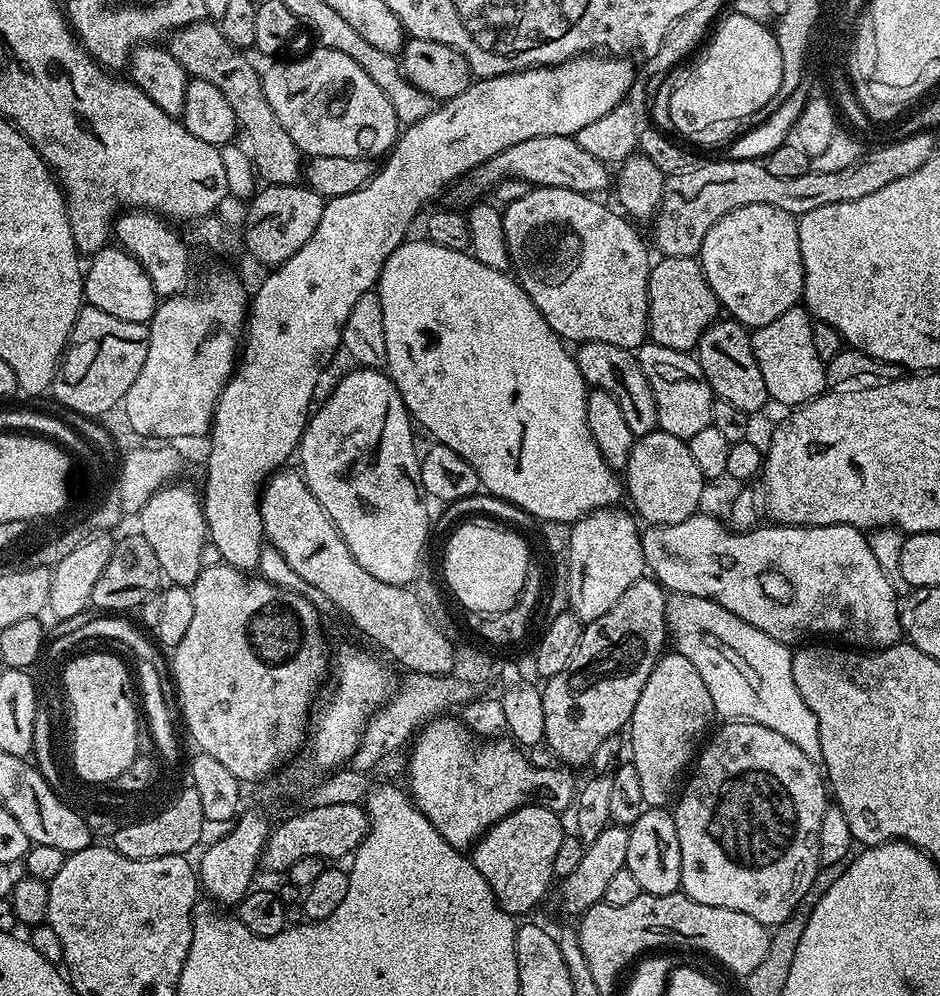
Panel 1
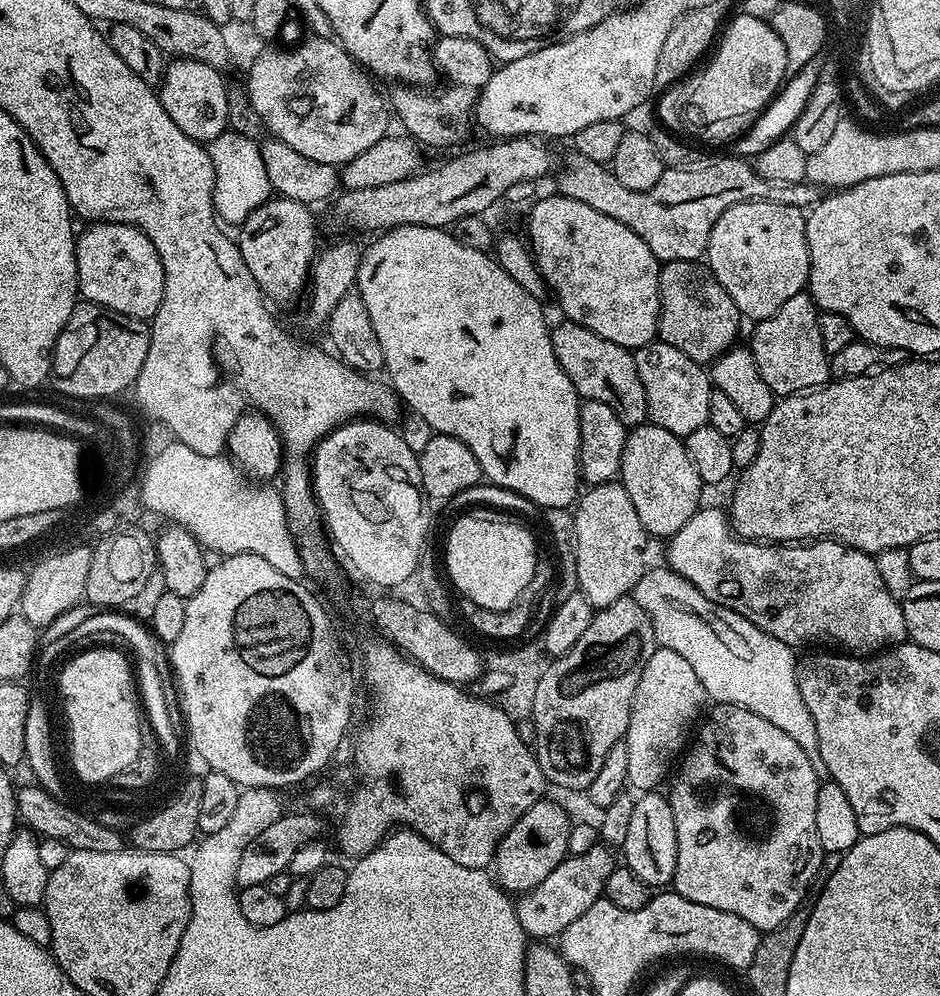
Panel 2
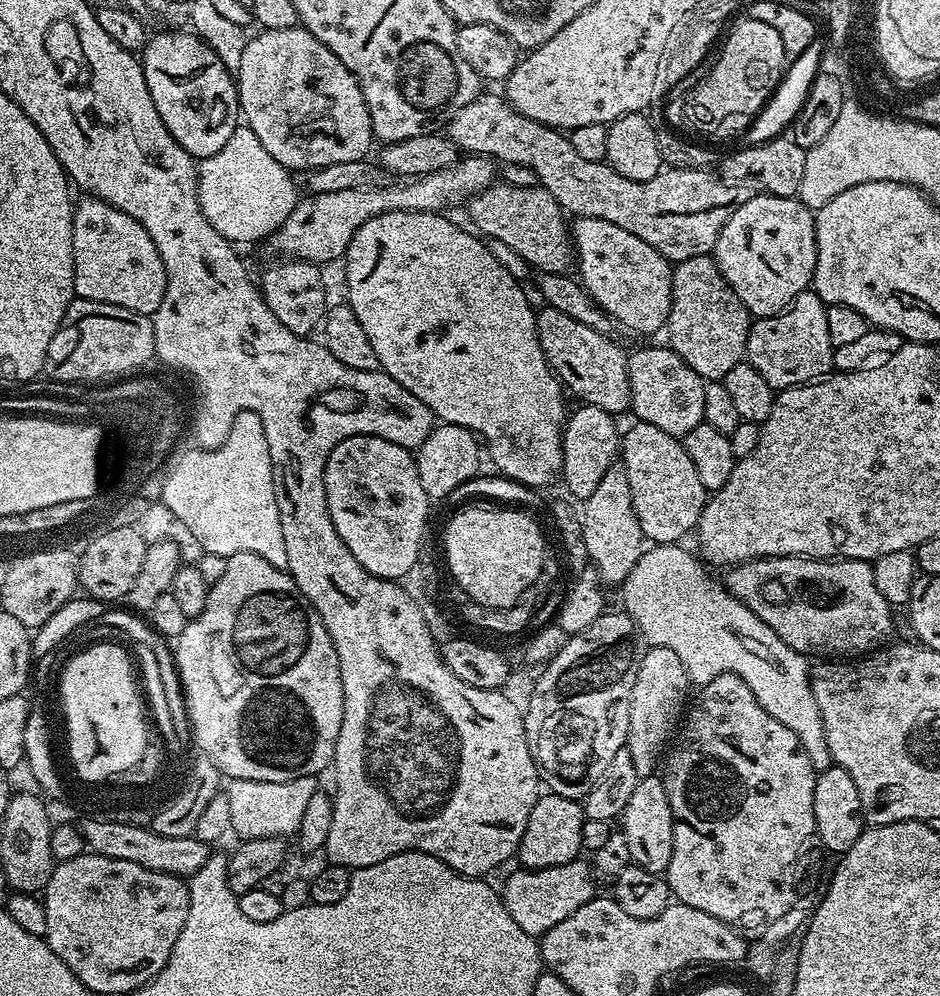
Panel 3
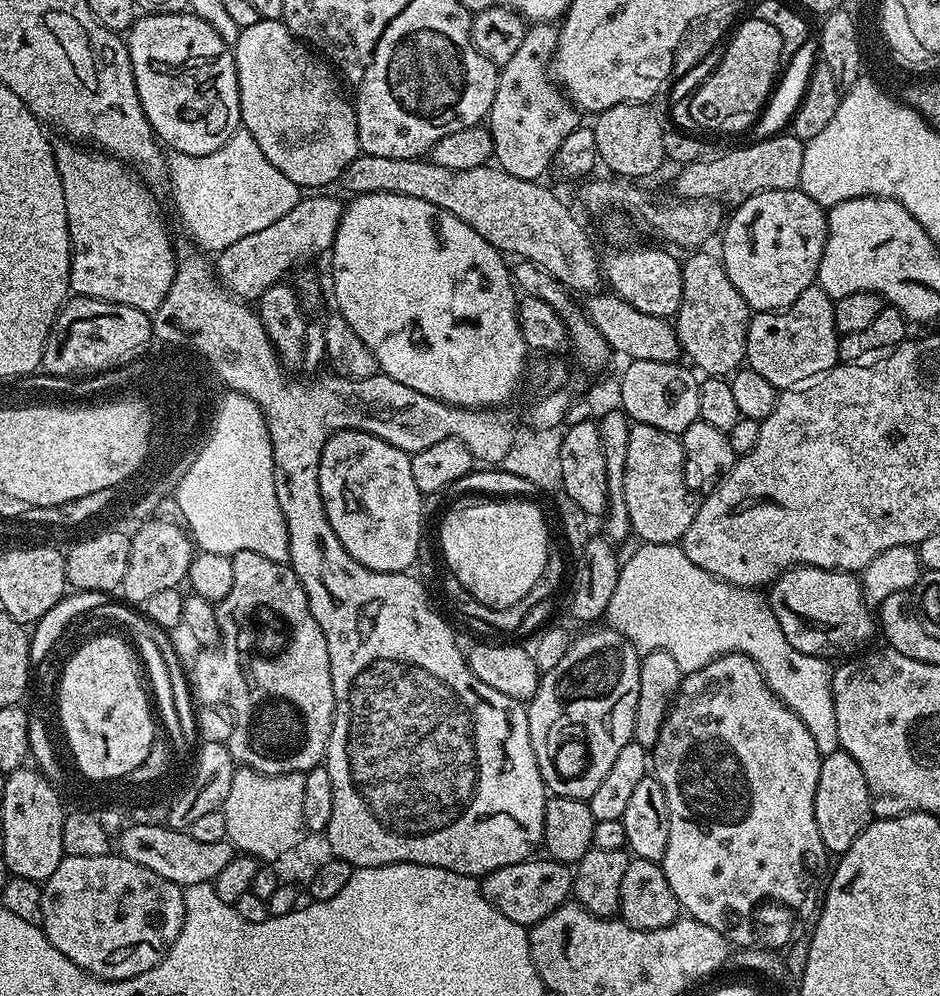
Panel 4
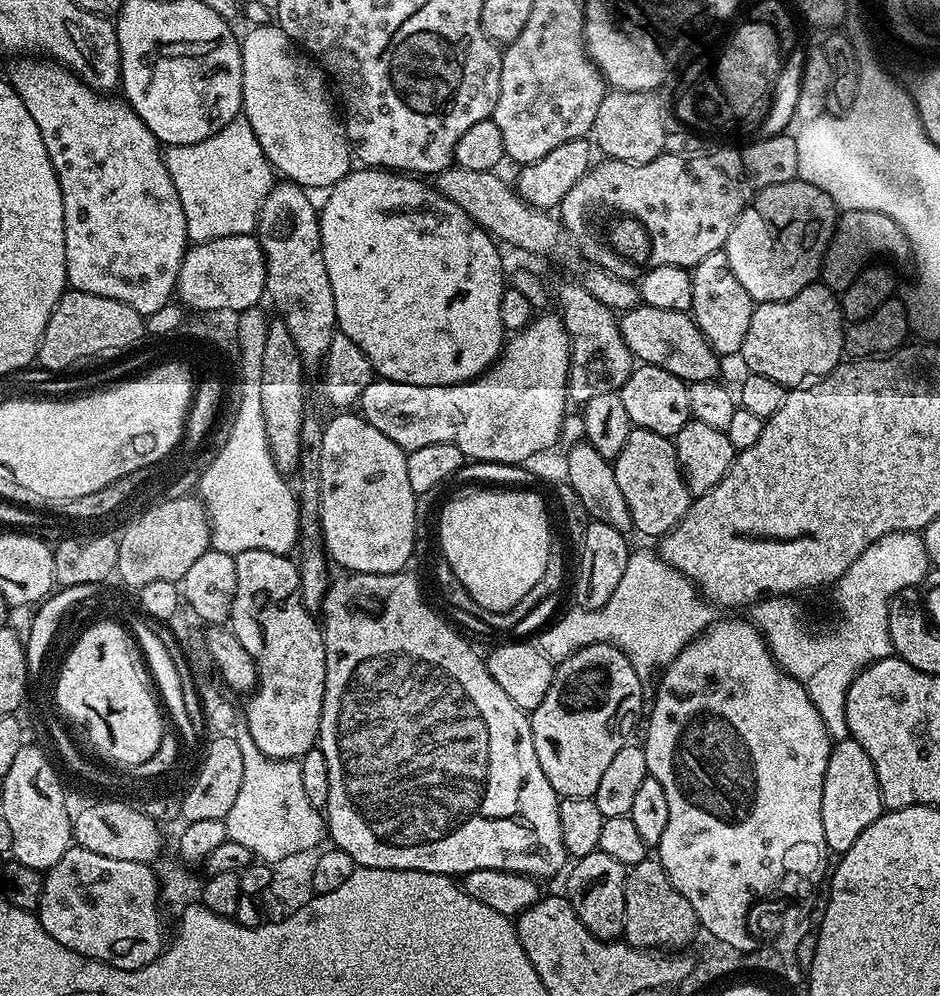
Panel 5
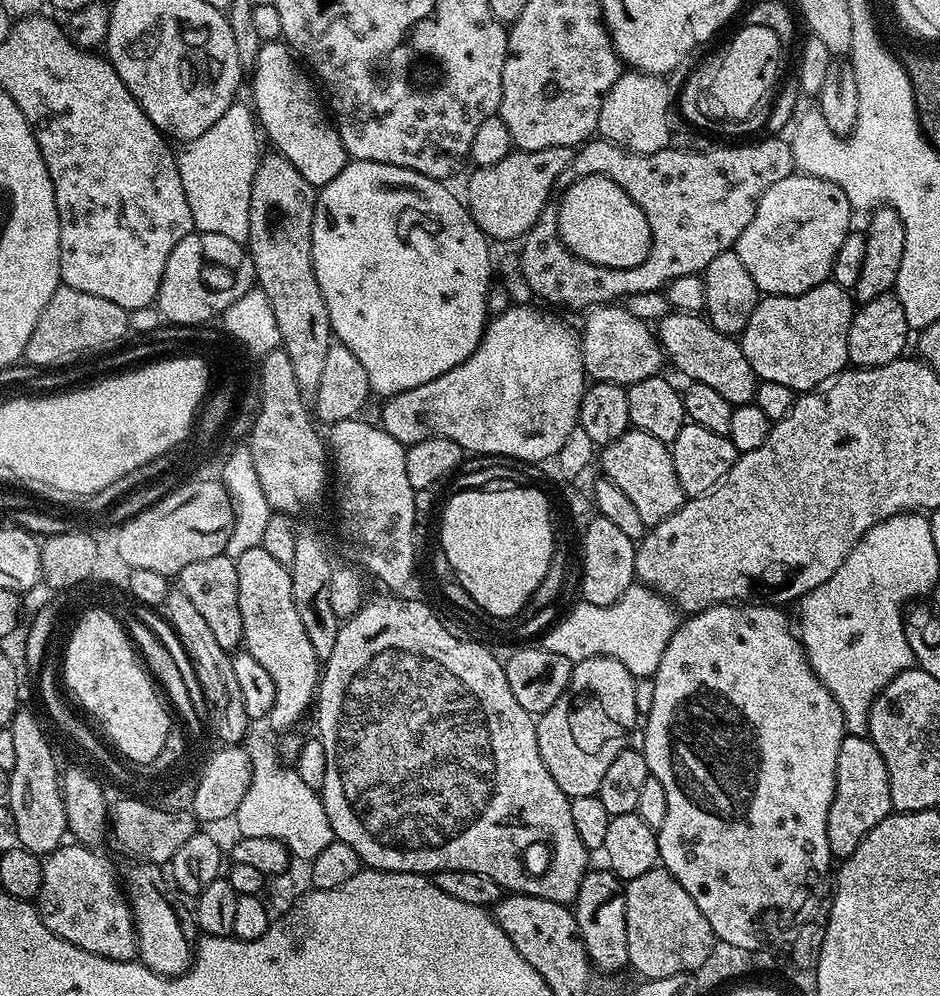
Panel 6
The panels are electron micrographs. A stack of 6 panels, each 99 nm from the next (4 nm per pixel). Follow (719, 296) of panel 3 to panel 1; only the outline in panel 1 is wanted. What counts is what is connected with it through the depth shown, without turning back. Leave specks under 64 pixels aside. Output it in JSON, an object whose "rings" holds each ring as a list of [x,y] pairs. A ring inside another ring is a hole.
{"rings":[[[664,256],[648,270],[648,335],[651,343],[670,346],[670,350],[691,353],[699,345],[702,334],[715,324],[721,315],[720,300],[710,282],[706,282],[699,259],[691,256]]]}

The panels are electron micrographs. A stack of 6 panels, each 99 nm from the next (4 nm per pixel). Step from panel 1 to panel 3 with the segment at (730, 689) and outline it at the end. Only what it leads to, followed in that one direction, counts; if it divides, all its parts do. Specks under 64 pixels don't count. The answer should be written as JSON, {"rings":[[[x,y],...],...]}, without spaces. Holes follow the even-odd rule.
{"rings":[[[679,543],[657,544],[641,552],[634,570],[630,570],[622,585],[623,611],[640,628],[640,635],[649,645],[674,650],[674,654],[678,654],[693,685],[703,686],[722,674],[732,672],[742,678],[742,682],[746,682],[750,690],[754,690],[758,706],[762,706],[762,710],[766,710],[770,718],[778,718],[782,726],[787,726],[789,730],[794,730],[794,734],[798,734],[798,742],[802,742],[802,750],[806,750],[806,758],[810,758],[812,769],[817,774],[833,767],[830,746],[826,746],[822,714],[818,714],[818,702],[814,702],[812,693],[809,657],[786,646],[786,642],[782,642],[782,638],[778,638],[778,634],[774,634],[774,630],[770,630],[770,626],[766,626],[766,622],[762,622],[758,614],[751,612],[741,600],[734,598],[717,577],[715,580],[708,576],[707,570],[703,568],[705,565],[695,555],[692,557],[686,549],[680,547],[684,546]]]}

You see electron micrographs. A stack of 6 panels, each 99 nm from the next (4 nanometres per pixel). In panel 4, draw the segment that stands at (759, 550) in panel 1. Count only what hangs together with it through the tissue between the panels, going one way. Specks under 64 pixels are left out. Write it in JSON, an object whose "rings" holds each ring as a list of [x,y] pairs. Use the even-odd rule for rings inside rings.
{"rings":[[[793,566],[781,572],[779,580],[772,581],[766,595],[778,618],[778,626],[782,626],[782,634],[786,634],[786,642],[802,654],[819,656],[829,662],[852,658],[863,653],[871,645],[868,643],[872,635],[877,635],[878,624],[873,609],[872,612],[868,609],[866,588],[859,575],[829,568]]]}

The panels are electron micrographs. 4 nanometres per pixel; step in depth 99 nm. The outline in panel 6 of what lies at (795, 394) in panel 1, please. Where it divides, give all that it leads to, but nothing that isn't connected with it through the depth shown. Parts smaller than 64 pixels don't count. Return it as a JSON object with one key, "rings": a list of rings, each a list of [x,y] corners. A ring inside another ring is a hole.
{"rings":[[[835,282],[819,284],[797,296],[765,295],[738,337],[746,362],[761,381],[782,382],[797,394],[819,389],[849,363],[848,331],[853,311],[853,297]]]}

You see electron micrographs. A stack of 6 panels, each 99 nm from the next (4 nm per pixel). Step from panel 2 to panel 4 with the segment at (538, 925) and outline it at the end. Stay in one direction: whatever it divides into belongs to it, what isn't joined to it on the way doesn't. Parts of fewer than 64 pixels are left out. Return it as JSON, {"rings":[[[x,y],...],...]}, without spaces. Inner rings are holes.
{"rings":[[[529,858],[517,864],[502,866],[483,877],[484,897],[499,912],[506,914],[506,918],[510,918],[510,922],[518,922],[525,926],[542,922],[542,918],[546,918],[546,914],[558,910],[558,906],[569,903],[570,897],[573,895],[572,878],[574,872],[569,865],[551,858],[536,859]]]}

